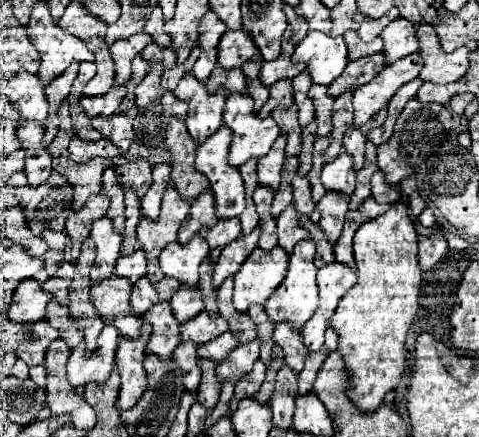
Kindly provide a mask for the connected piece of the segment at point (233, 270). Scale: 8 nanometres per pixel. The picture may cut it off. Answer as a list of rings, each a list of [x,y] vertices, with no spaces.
[[[256,227],[250,235],[240,235],[238,239],[234,239],[232,243],[228,243],[222,249],[216,269],[214,269],[214,289],[218,289],[218,285],[224,279],[234,277],[238,273],[238,269],[246,261],[246,257],[258,247],[258,235],[260,235],[260,229]]]

